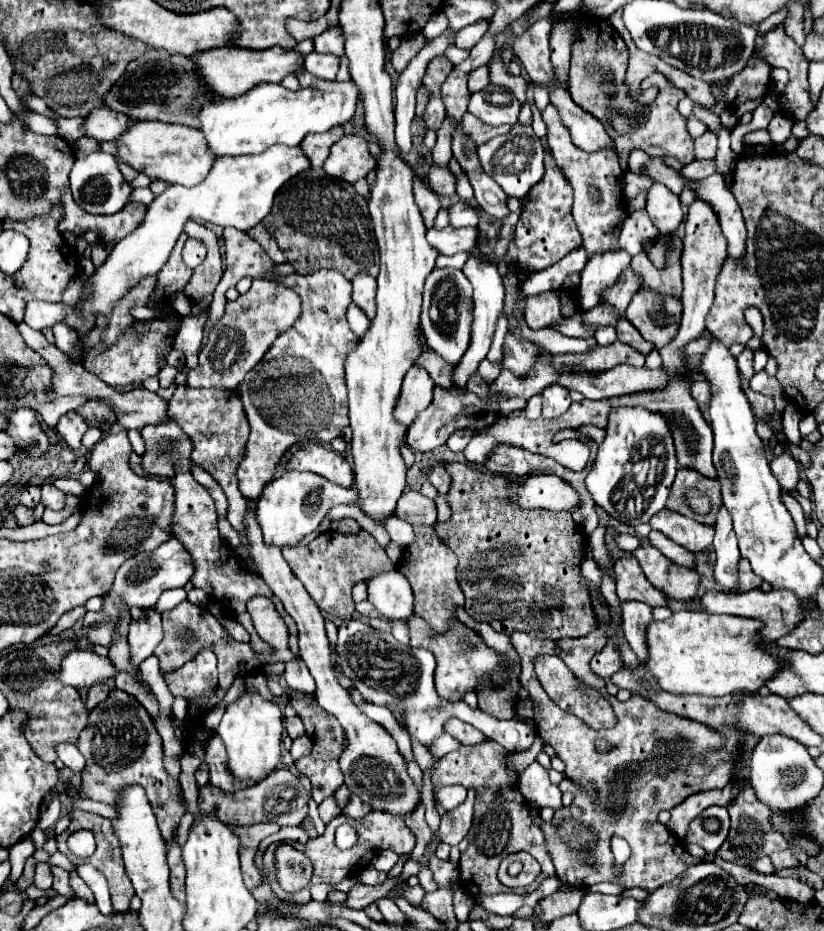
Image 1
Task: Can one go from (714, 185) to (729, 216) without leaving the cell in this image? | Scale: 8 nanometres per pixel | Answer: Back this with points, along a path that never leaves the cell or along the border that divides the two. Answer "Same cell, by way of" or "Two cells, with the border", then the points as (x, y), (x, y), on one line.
Same cell, by way of (722, 201)

